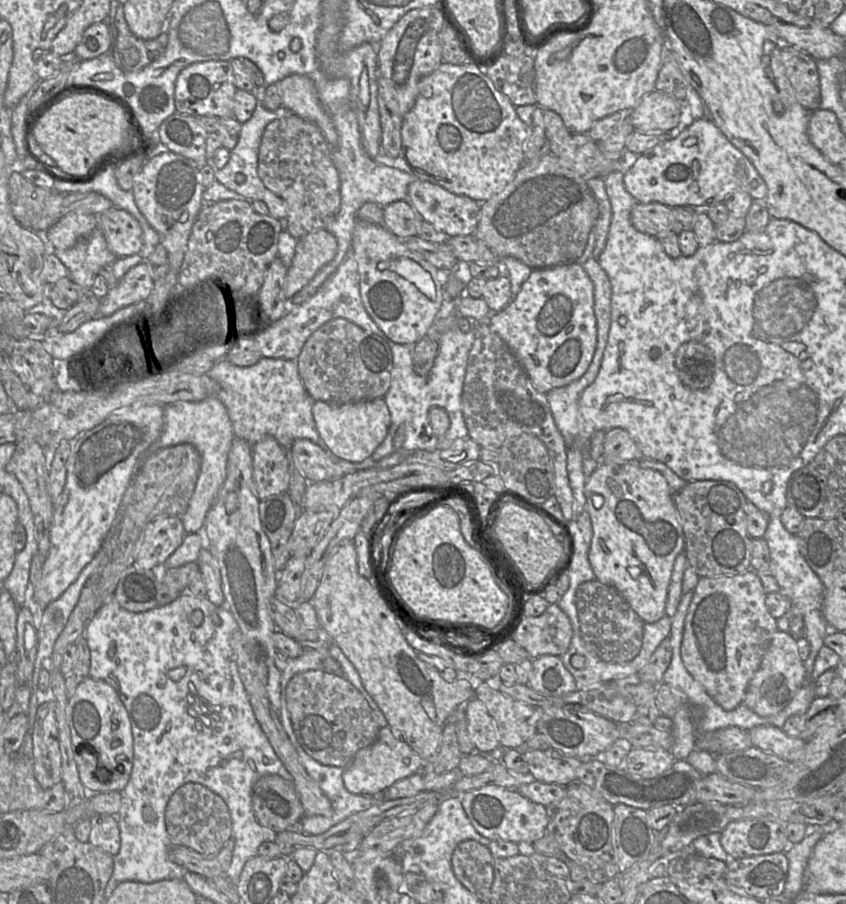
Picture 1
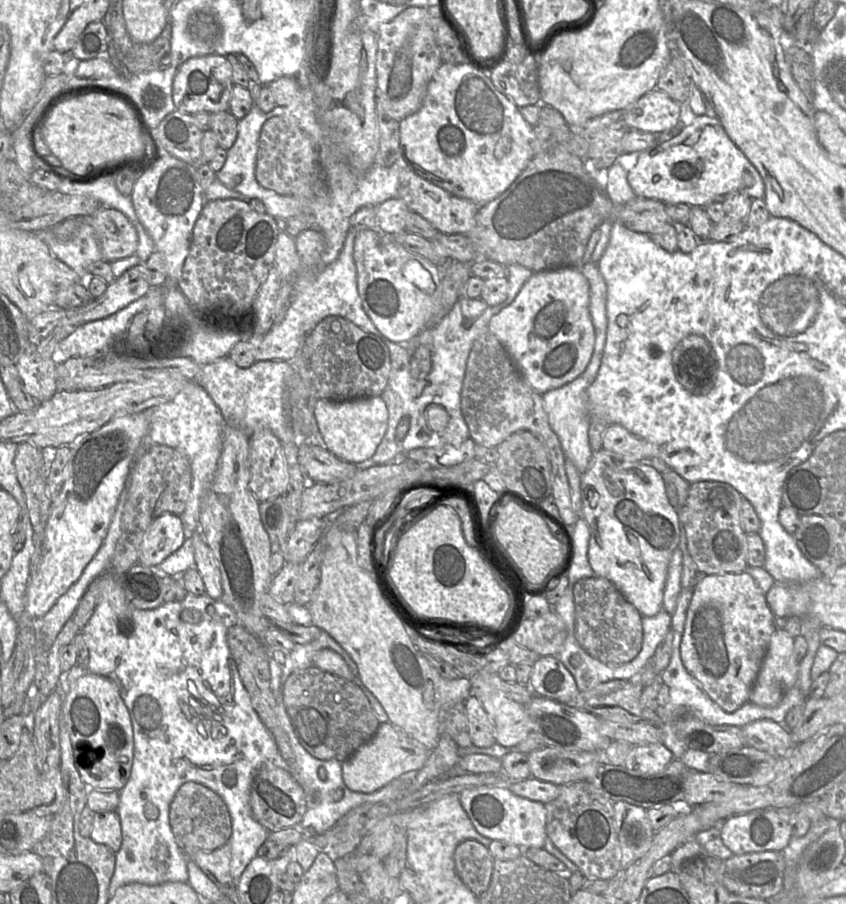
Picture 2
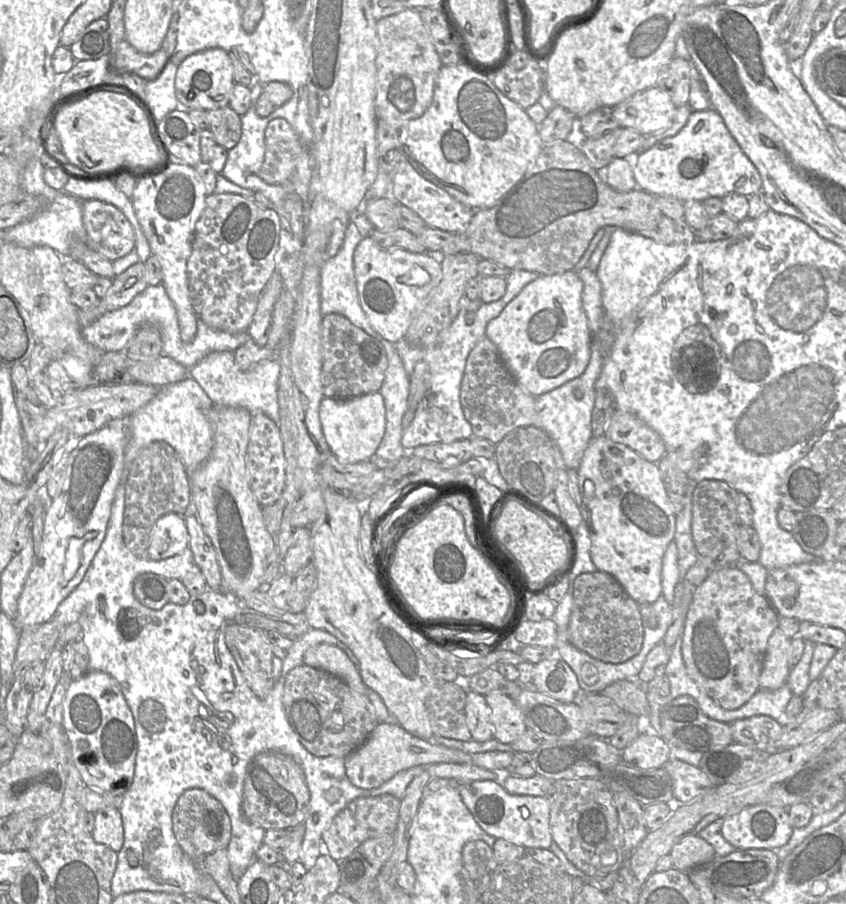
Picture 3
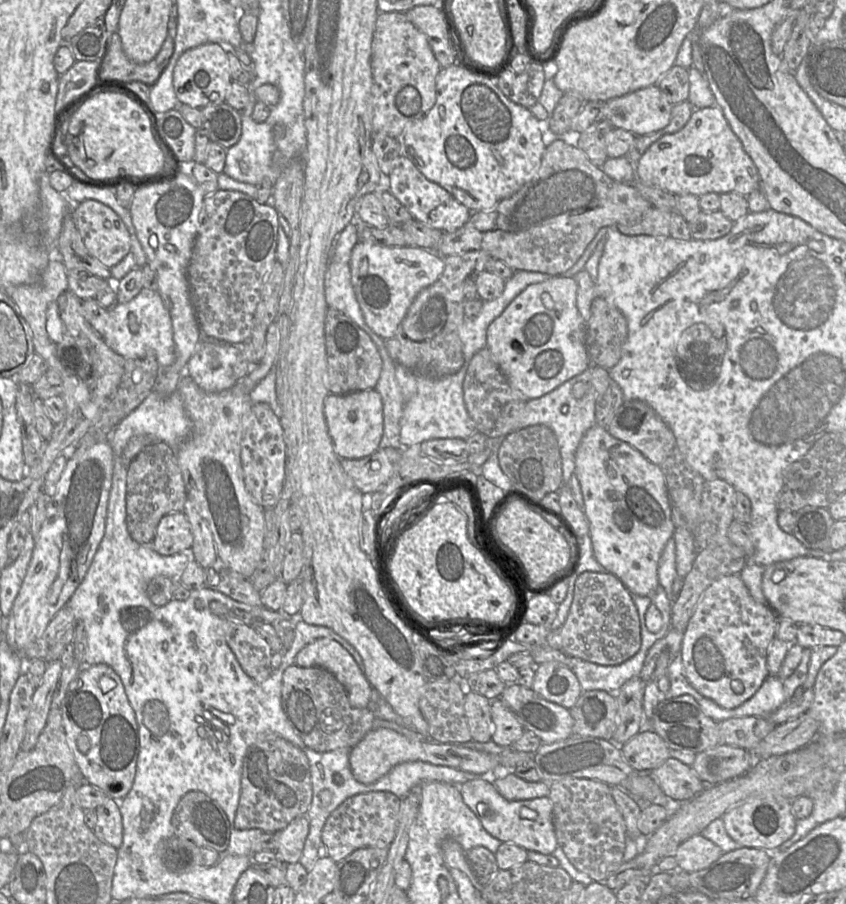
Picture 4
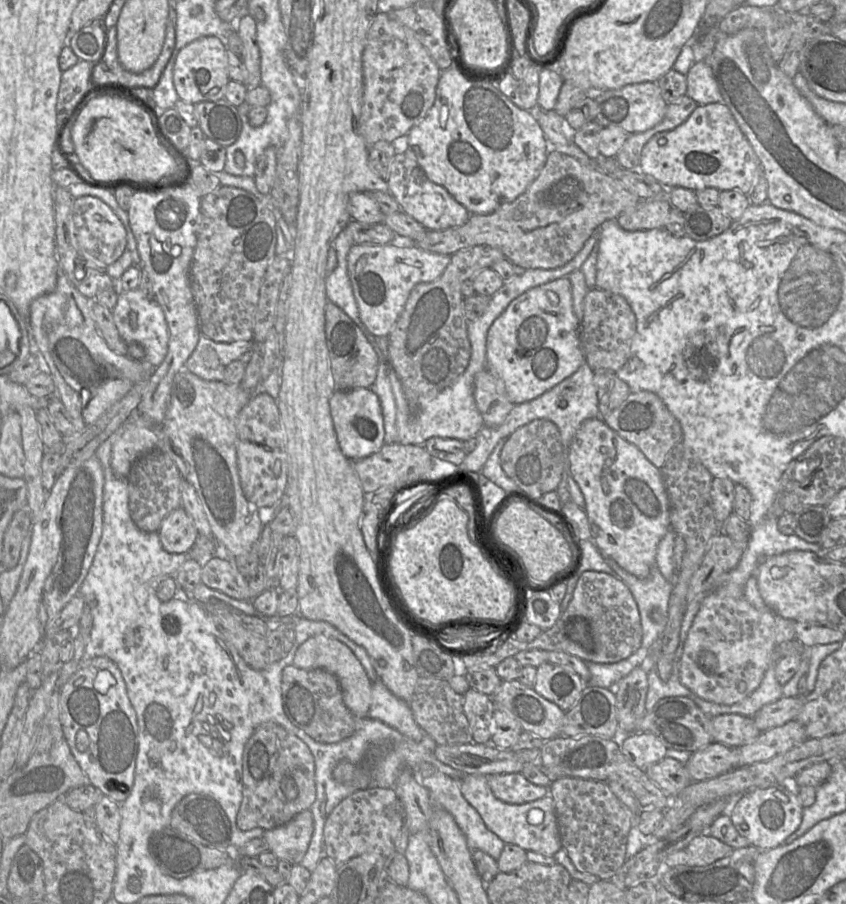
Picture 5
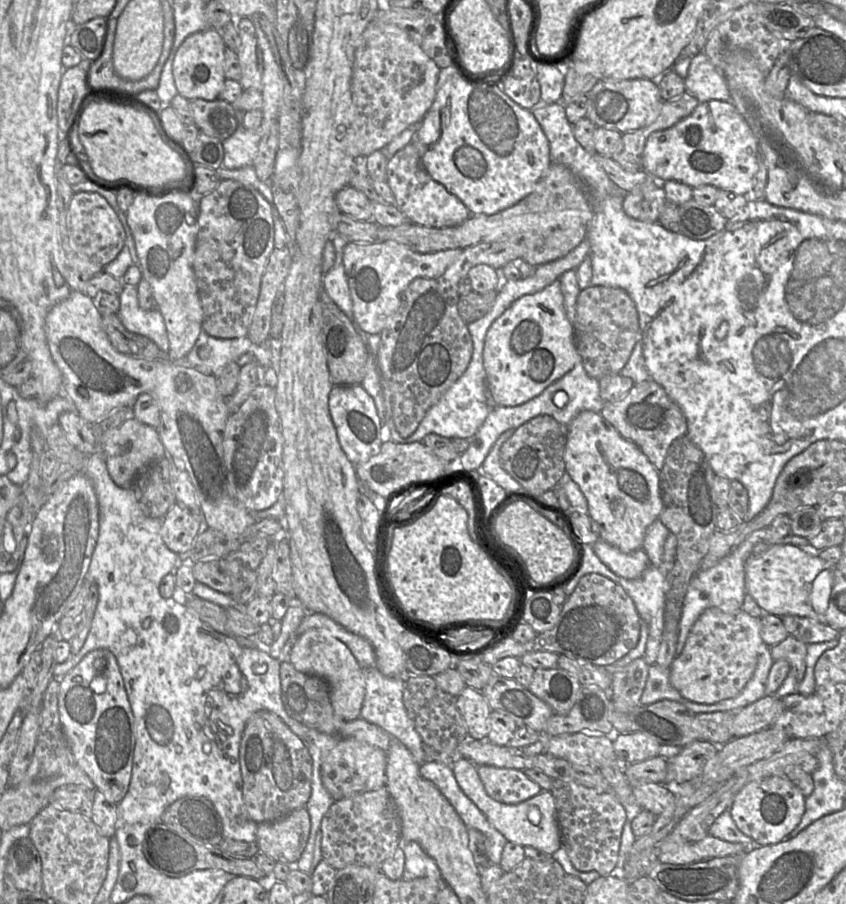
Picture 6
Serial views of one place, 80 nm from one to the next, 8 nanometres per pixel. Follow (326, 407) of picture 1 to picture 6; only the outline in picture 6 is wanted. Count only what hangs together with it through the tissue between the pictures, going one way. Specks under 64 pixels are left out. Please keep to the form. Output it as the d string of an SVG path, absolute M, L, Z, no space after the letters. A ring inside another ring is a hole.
M334 385L329 393L329 411L341 448L354 464L362 464L379 452L381 421L374 399L360 385Z

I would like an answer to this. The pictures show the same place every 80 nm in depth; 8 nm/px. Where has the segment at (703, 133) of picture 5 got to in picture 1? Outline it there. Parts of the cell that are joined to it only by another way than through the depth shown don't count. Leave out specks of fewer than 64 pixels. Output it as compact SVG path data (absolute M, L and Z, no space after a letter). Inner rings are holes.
M695 119L675 138L643 152L624 173L626 190L640 203L659 202L670 207L712 206L735 191L747 192L754 201L765 201L767 185L751 161L713 123Z

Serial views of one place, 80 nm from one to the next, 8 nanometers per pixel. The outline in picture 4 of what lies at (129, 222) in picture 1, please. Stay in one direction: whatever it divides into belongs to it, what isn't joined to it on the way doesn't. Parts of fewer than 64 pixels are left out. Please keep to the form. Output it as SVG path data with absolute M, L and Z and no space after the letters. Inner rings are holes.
M92 199L73 205L72 219L87 251L102 264L112 268L131 250L129 232L122 219L107 205Z

